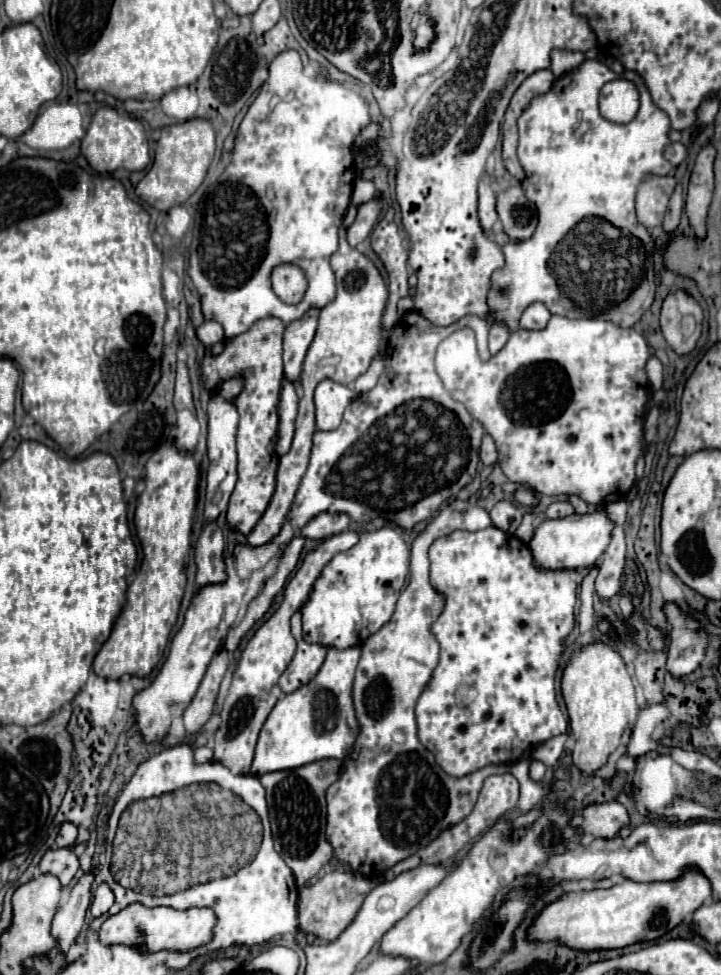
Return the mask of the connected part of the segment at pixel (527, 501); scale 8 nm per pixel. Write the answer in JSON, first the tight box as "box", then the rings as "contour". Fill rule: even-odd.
{"box":[516,487,536,509],"contour":[[[520,487],[520,489],[516,491],[516,501],[518,501],[518,503],[522,503],[524,507],[528,507],[528,509],[534,509],[534,507],[536,507],[534,491],[532,491],[532,489],[528,489],[528,487]]]}

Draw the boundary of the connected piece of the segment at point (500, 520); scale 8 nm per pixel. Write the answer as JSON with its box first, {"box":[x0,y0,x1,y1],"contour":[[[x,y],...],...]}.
{"box":[490,501,522,533],"contour":[[[500,501],[490,511],[490,517],[494,521],[494,527],[506,533],[514,533],[522,521],[522,509],[512,501]]]}

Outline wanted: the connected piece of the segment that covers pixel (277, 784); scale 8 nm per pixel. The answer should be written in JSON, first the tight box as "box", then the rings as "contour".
{"box":[262,759,342,887],"contour":[[[326,759],[302,765],[298,769],[286,769],[278,773],[262,775],[266,789],[270,825],[274,835],[274,849],[292,869],[296,883],[304,887],[324,865],[332,861],[334,849],[326,841],[326,789],[340,777],[342,761]]]}

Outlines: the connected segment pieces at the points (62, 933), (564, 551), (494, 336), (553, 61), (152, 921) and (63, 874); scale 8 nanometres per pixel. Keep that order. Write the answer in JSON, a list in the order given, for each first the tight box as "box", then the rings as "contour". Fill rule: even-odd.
[{"box":[52,873,96,951],"contour":[[[84,873],[76,885],[72,887],[70,899],[60,905],[54,923],[52,923],[52,935],[58,939],[58,949],[68,951],[72,941],[78,937],[84,921],[86,921],[86,911],[90,907],[92,899],[92,883],[96,881],[94,873]]]},{"box":[530,507,614,569],"contour":[[[606,507],[586,513],[586,515],[568,515],[564,519],[546,519],[540,523],[534,531],[534,537],[530,541],[530,549],[534,555],[534,561],[538,567],[548,569],[580,569],[594,565],[600,555],[606,551],[610,543],[610,535],[614,529],[614,521],[608,517]]]},{"box":[490,323,510,355],"contour":[[[494,323],[492,329],[490,329],[490,353],[496,355],[496,353],[506,345],[508,337],[510,337],[508,327],[504,327],[504,325],[496,325],[496,323]]]},{"box":[550,49,586,79],"contour":[[[554,49],[554,53],[550,53],[550,71],[558,79],[566,73],[572,73],[584,59],[586,57],[582,53],[570,53],[566,49]]]},{"box":[100,903,216,953],"contour":[[[142,903],[128,905],[116,915],[110,915],[100,929],[100,941],[104,945],[140,945],[152,953],[156,951],[194,951],[206,943],[212,941],[214,937],[214,927],[216,927],[216,915],[212,909],[170,909],[170,907],[146,907]],[[132,931],[132,935],[130,935]]]},{"box":[40,849,78,885],"contour":[[[50,849],[40,861],[42,873],[52,873],[62,885],[68,885],[78,871],[78,857],[70,849]]]}]

